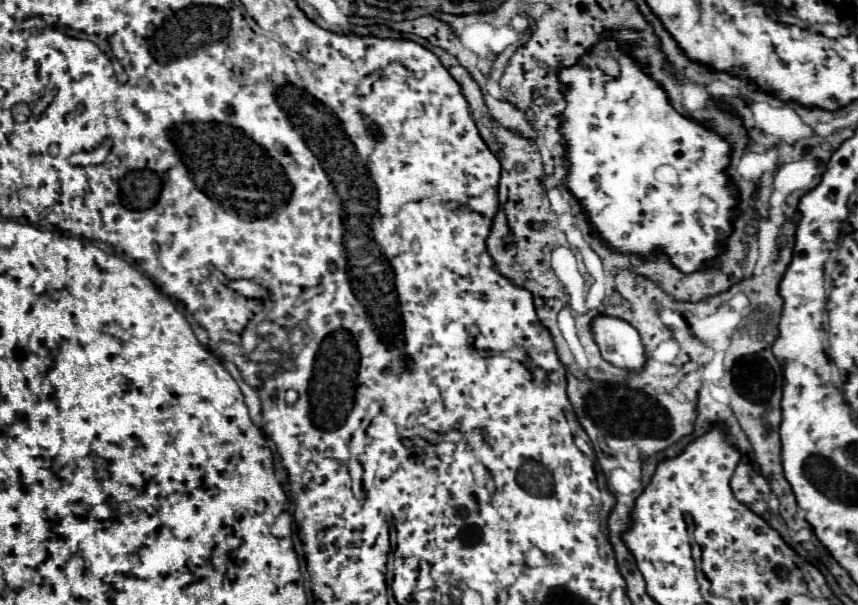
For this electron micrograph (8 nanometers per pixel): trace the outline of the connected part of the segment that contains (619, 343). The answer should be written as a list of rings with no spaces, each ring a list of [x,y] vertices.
[[[598,314],[590,322],[590,332],[606,362],[628,370],[638,370],[644,366],[644,346],[636,328],[632,328],[626,320]]]

